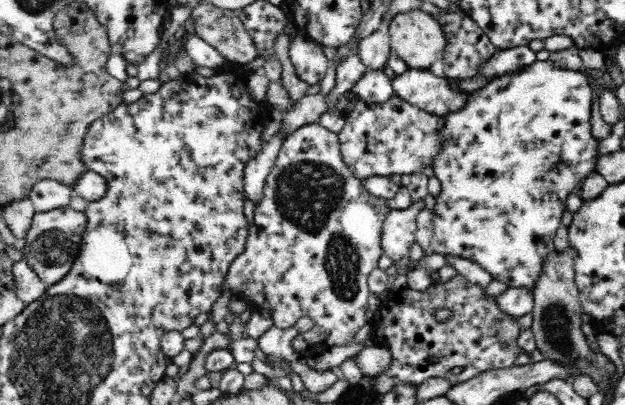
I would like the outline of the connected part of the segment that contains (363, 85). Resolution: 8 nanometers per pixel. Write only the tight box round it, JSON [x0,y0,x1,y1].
[351,70,393,103]

